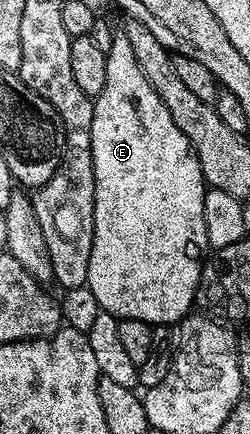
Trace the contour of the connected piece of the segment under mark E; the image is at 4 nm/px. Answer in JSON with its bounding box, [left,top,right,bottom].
[87,34,209,326]

